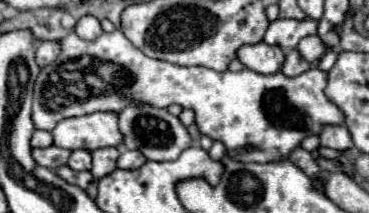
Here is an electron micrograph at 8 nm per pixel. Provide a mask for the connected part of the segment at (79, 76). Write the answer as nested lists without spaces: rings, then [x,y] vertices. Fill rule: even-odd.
[[[71,31],[59,41],[61,53],[55,63],[41,69],[35,79],[33,121],[37,129],[51,131],[61,119],[87,115],[95,111],[119,113],[129,99],[153,107],[173,103],[195,111],[199,131],[221,141],[227,151],[253,145],[255,149],[235,159],[249,163],[269,163],[285,159],[305,137],[319,135],[325,125],[341,125],[343,113],[325,97],[327,73],[313,67],[297,77],[285,77],[281,71],[261,75],[251,69],[237,73],[217,73],[207,67],[181,67],[143,55],[121,33],[103,33],[97,41],[85,41]],[[99,57],[111,57],[111,63]]]

